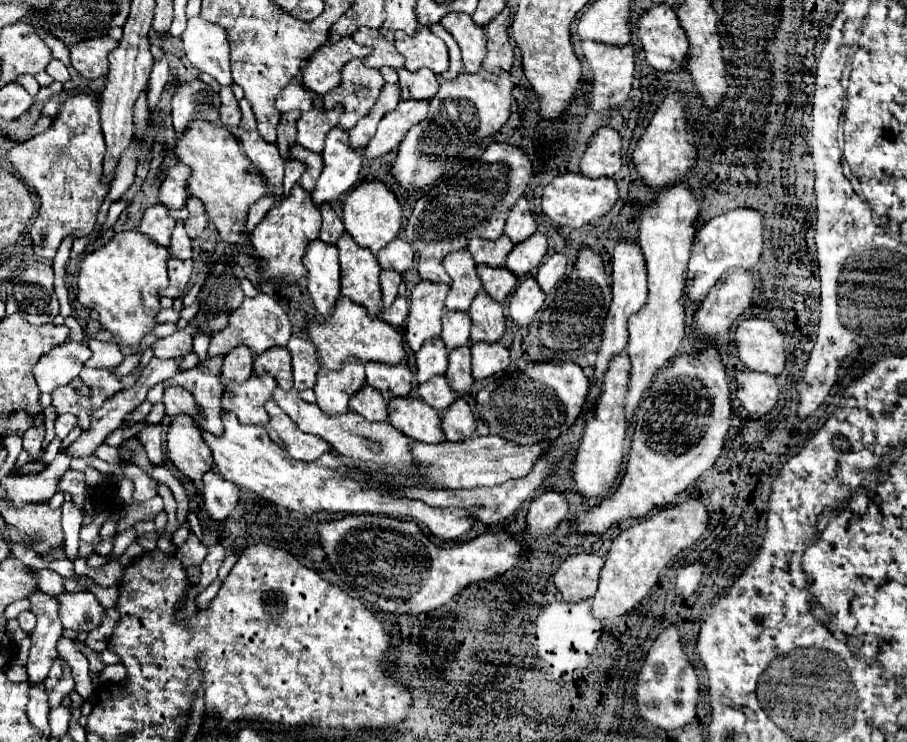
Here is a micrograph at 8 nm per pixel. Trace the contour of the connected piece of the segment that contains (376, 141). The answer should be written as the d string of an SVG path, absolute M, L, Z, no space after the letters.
M401 101L397 109L393 109L381 119L377 135L367 145L365 155L375 159L389 151L395 151L403 141L405 133L427 117L427 111L429 111L429 101Z

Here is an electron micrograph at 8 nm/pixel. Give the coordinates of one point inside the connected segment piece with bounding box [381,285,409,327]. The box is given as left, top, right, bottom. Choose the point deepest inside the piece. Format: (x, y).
(395, 315)

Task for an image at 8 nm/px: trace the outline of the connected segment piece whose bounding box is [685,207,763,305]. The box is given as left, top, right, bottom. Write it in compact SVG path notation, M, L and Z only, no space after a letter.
M747 207L735 209L709 219L697 231L697 237L693 241L691 261L689 261L689 271L693 271L693 279L687 281L685 289L687 303L699 305L705 299L707 291L713 287L713 283L717 283L717 279L721 279L725 271L735 267L751 269L759 261L761 249L763 249L763 215L757 209L747 209Z

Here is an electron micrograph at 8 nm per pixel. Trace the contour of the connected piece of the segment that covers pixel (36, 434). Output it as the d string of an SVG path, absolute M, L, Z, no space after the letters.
M33 427L25 433L23 437L23 449L31 455L31 457L37 457L39 455L39 447L45 439L45 427Z

